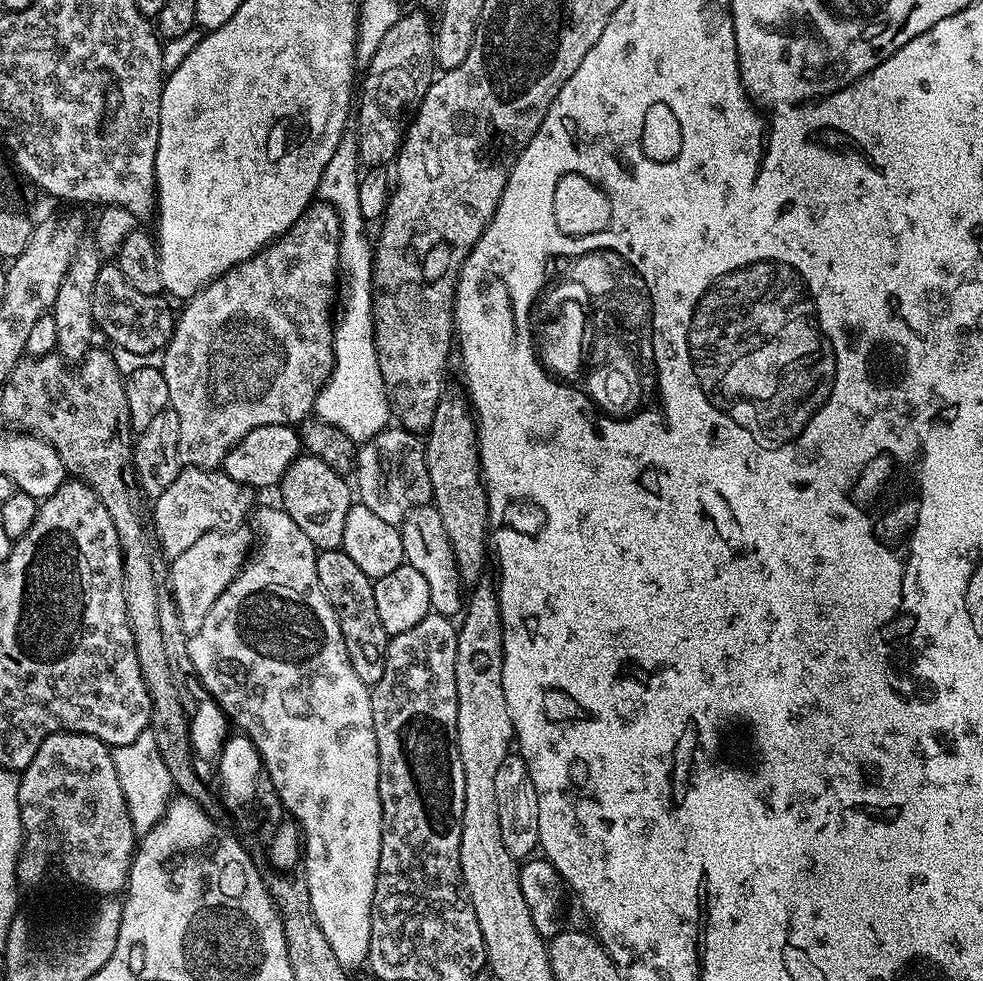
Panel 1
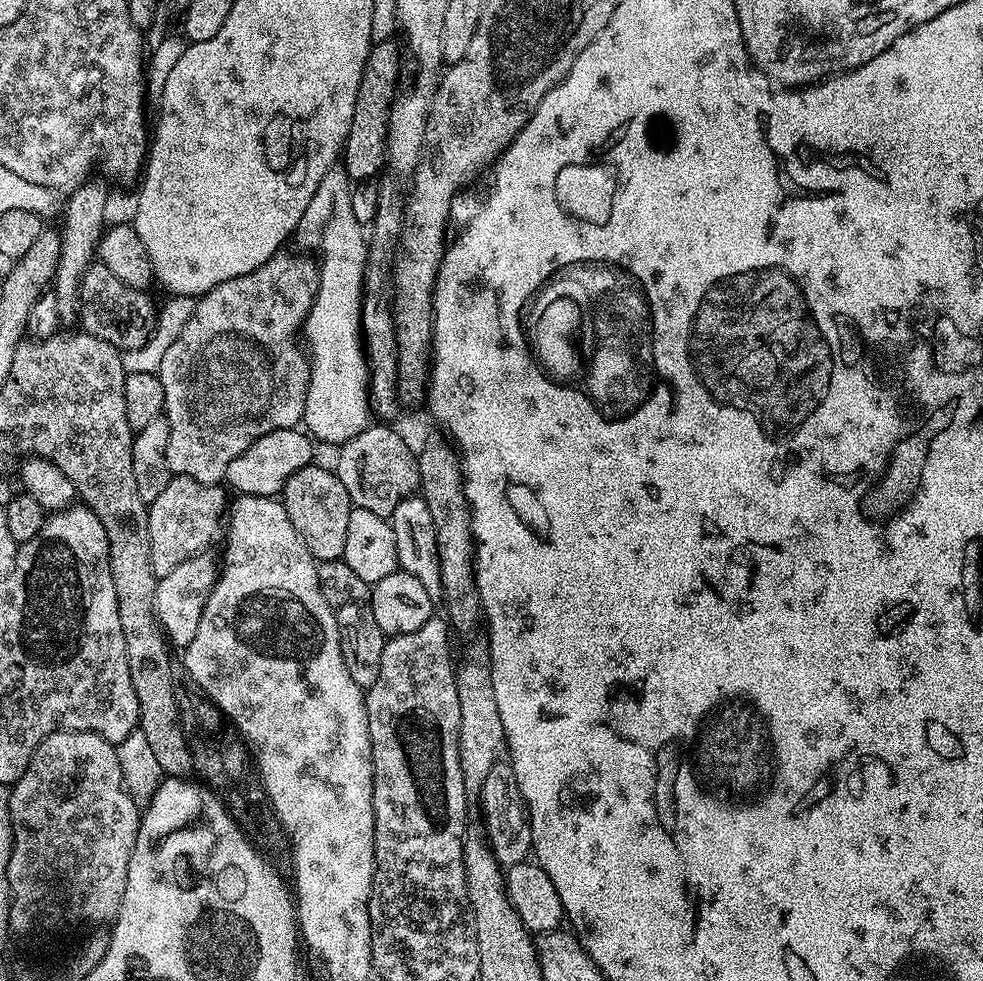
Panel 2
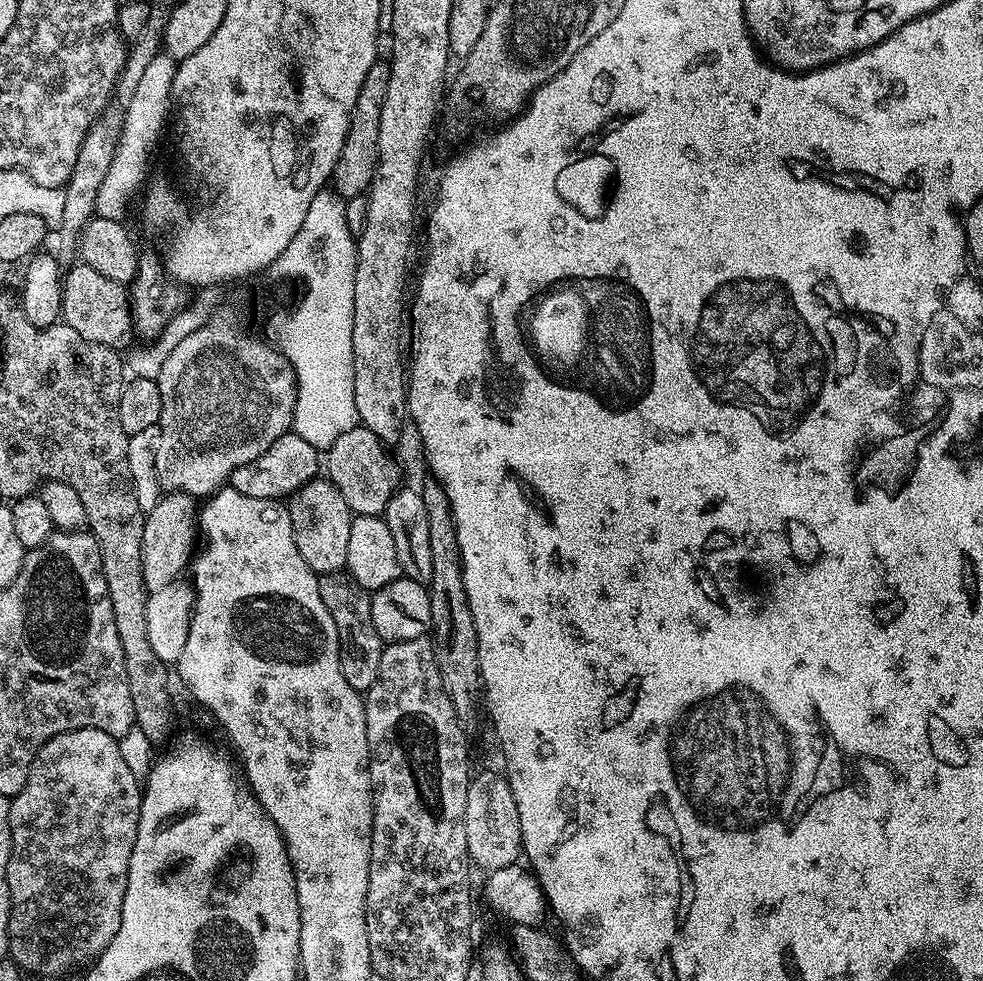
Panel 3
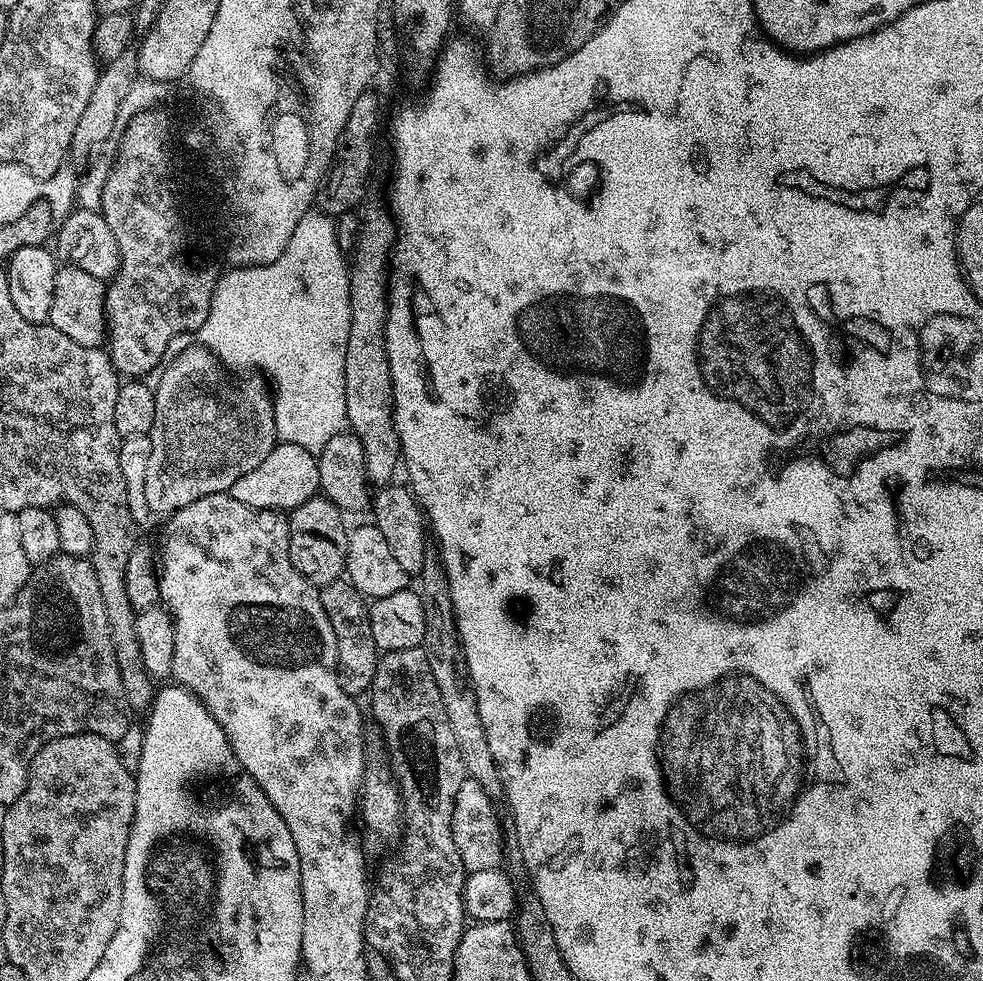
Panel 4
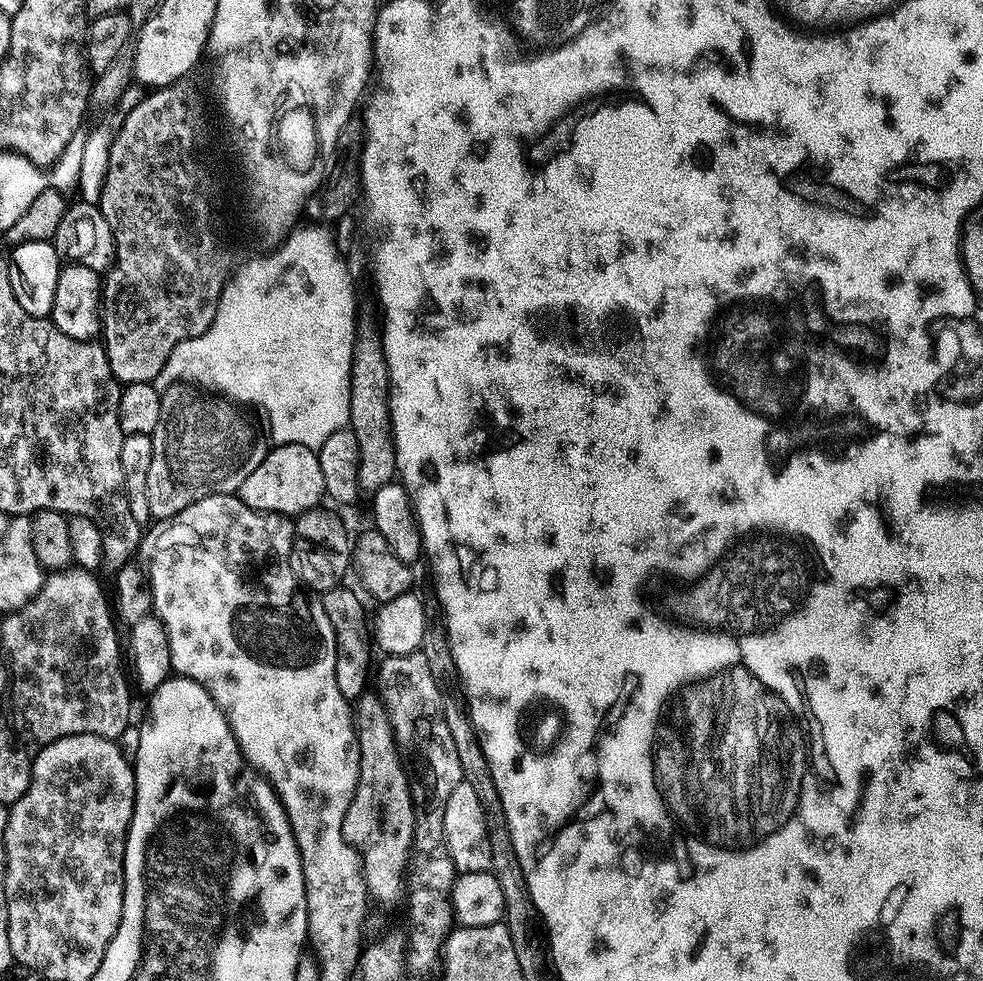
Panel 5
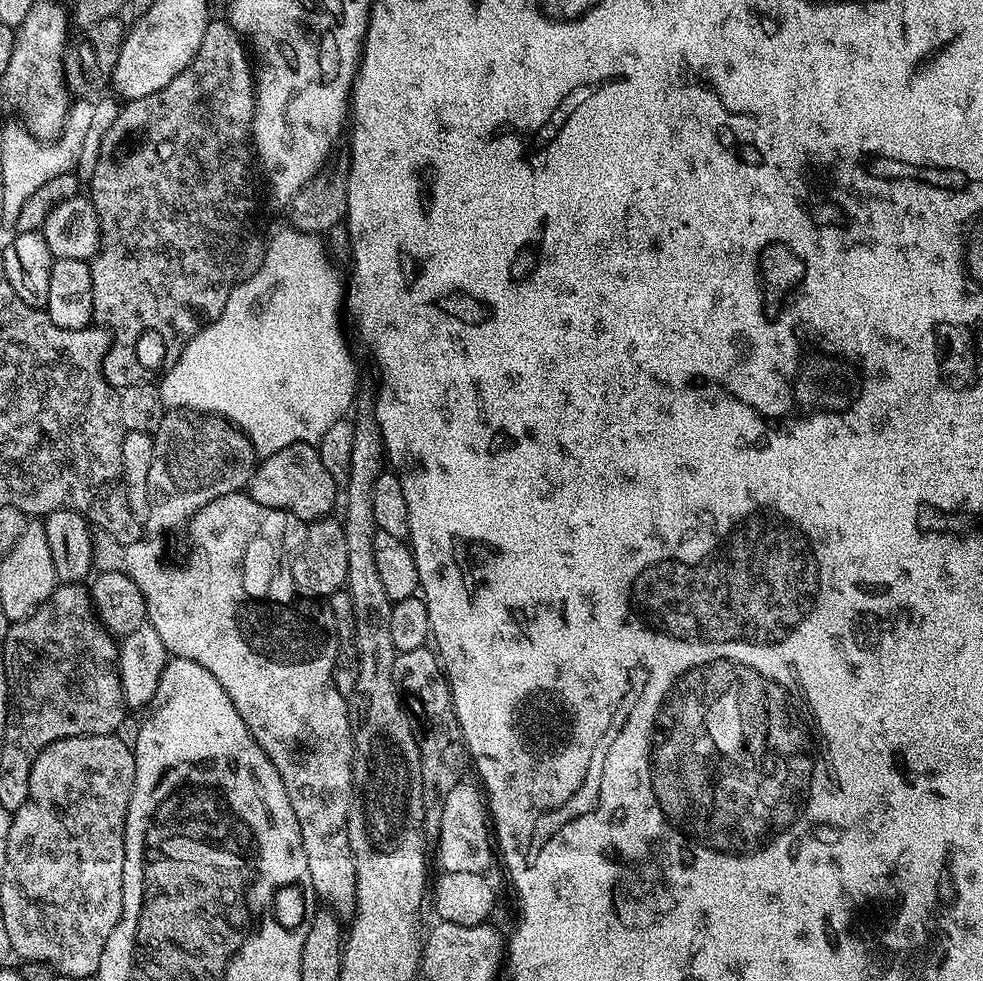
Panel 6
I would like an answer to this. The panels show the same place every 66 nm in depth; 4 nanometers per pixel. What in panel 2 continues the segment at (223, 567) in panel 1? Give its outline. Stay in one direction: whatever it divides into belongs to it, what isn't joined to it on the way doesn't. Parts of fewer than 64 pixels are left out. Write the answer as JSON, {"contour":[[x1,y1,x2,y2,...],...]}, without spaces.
{"contour":[[205,550,192,556,170,570,170,574,159,577,156,582,156,620,173,649,183,650,198,634,198,622,202,618,202,610,212,593,218,575,218,560,212,557,211,551]]}

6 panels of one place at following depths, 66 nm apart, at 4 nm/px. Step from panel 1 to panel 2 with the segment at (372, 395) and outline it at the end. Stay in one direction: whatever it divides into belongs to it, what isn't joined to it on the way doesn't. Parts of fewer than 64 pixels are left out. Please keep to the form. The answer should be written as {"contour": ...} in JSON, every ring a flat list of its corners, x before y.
{"contour":[[333,166,330,171,322,178,322,182,318,182,318,190,314,190,314,198,310,198,310,206,306,206,306,214,302,214,302,222,296,227,294,240,300,243,304,250,312,250,308,248,317,248,320,251,318,255,318,267,320,269,320,289,316,291,316,297,312,300,312,308,308,312,308,317,304,319,304,327,302,329,302,340,306,345,306,355,310,361,308,369,310,370,310,378,308,379,308,393,306,394,306,406,304,407,303,427,317,441,321,440,324,444,333,444,339,446,345,444,350,438,354,438,363,428,369,427,370,405,368,403,368,358,364,355,364,346,362,343,362,331,360,328,360,311,362,310,362,302,364,301,364,271,368,265,368,242,369,237,366,235,365,225,358,222,354,218,353,207,351,206,351,194,353,189,350,187,350,179,343,167]]}

